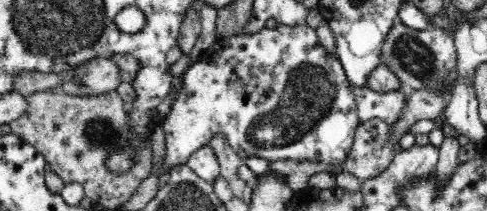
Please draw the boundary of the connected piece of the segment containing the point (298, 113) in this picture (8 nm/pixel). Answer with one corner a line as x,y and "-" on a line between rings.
277,25
274,29
262,28
259,32
253,34
237,34
227,38
221,38
208,48
195,64
189,67
189,70
182,75
181,90
177,91
177,96
173,100
171,112
161,120
163,131
165,132
165,168
171,170
177,164
187,165
189,156
195,153
199,148
208,146
213,140
213,136
222,134
229,140
230,146
237,152
241,158
257,157
264,158
269,161
277,160
296,160
296,162
324,162
324,164
332,164
337,166
341,162
345,162
349,151
354,144
356,128
358,126
358,113
354,100
354,86
350,84
346,73
344,72
342,62
331,54
318,39
316,30
309,25

